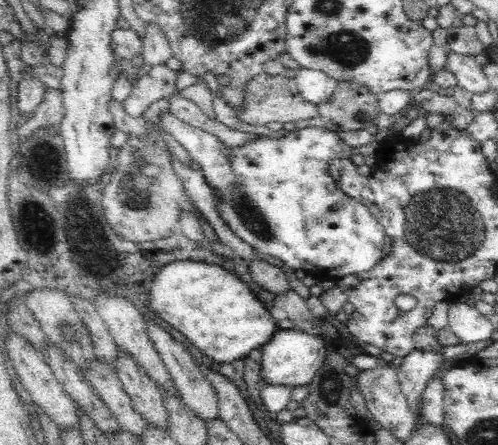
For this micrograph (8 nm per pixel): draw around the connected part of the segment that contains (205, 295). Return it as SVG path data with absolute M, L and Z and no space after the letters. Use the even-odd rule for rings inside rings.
M182 260L166 264L154 276L148 308L164 326L176 328L180 334L188 338L188 342L191 342L194 348L209 356L214 362L222 364L245 358L254 348L260 349L279 330L278 322L263 303L247 284L229 269L210 263Z

